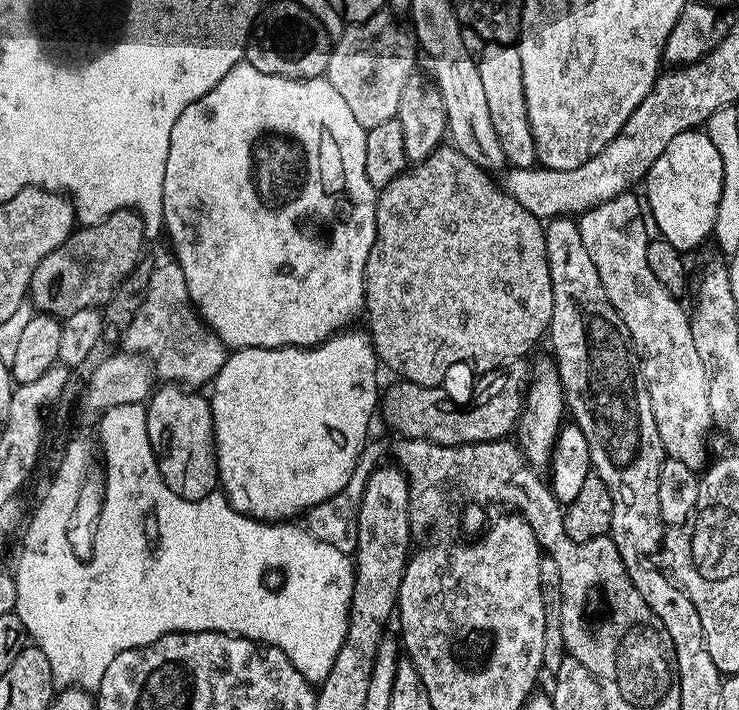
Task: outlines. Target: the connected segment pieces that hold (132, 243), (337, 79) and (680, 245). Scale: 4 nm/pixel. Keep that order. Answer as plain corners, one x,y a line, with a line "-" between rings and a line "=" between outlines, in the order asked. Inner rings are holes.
119,208
102,222
80,226
38,266
28,287
30,303
37,313
65,318
87,308
103,309
142,259
146,233
144,217
131,208
=
378,11
361,24
348,24
344,33
335,37
332,45
326,78
330,86
334,86
334,90
338,90
338,95
350,105
354,118
358,118
358,122
365,130
378,126
381,122
396,119
398,102
402,102
402,90
406,90
406,82
417,71
417,45
407,31
404,33
400,29
400,24
395,19
399,20
391,11
=
693,130
691,132
683,132
682,134
677,134
675,136
675,138
670,138
670,142
666,146
666,150
662,150
662,154
658,154
658,158
654,162
654,166
650,166
650,170
648,171
648,175
646,177
646,185
647,184
648,184
648,200
647,200
647,196
646,196
646,208
647,208
647,211
650,213
651,223
654,225
654,228
655,228
654,223
656,223
656,228
657,228
658,231
660,231
660,232
657,232
657,233
659,233
659,235
662,237
663,240
665,240
666,242
670,242
670,246
674,246
679,252
688,254
688,253
691,253
690,252
691,248
698,247
699,244
702,243
703,240
707,238
707,236
708,236
708,239
709,239
709,237
711,237
713,235
713,232
714,232
714,229
715,229
715,226
716,226
716,215
718,214
718,202
722,198
722,154
718,154
718,150
714,150
714,142
710,142
710,138
708,137
707,131

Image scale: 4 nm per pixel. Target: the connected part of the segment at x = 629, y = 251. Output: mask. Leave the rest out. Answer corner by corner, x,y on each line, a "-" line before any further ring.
624,192
618,198
610,198
606,202
593,206
590,211
579,217
578,223
582,242
586,250
590,250
590,259
598,269
598,278
602,278
602,290
606,290
606,298
610,298
614,310
618,310
628,331
638,367
644,377
644,385
650,394
654,422
658,426
658,434
662,438
667,459
682,462
693,470
703,469
710,460
708,431
713,431
714,428
710,414
710,386
706,378
706,370
702,370
702,358
698,358
698,350
694,347
694,334
689,313
680,305
681,301
677,297
662,290
662,282
654,278
650,270
650,262
646,262
650,233
648,233
649,225
646,223
646,212
642,207
641,197
639,200
636,194

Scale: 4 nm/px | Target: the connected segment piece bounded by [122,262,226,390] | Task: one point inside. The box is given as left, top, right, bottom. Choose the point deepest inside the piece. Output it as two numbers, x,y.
167,329

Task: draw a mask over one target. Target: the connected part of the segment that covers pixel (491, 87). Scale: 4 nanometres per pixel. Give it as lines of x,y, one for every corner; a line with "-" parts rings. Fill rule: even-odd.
488,44
484,51
479,53
478,63
482,87
486,93
486,106
490,109
490,122
494,122
494,134
498,134
505,161
513,168
533,167
537,163
536,147
526,110
519,47
512,44

